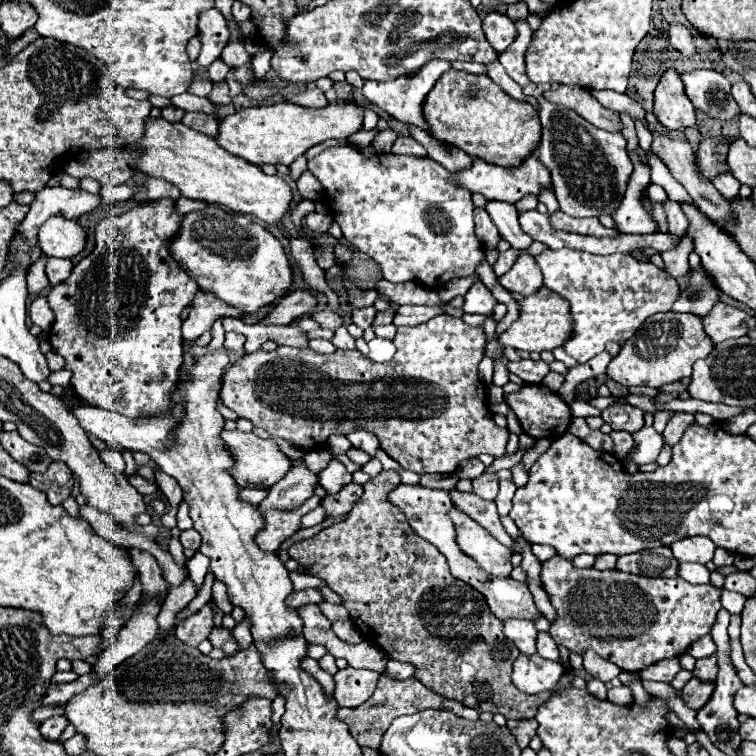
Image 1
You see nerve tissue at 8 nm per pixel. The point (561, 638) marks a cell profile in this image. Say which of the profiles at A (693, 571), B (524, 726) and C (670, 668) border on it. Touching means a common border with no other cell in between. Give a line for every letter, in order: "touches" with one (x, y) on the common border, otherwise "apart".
A: touches (692, 583)
B: apart
C: touches (658, 661)

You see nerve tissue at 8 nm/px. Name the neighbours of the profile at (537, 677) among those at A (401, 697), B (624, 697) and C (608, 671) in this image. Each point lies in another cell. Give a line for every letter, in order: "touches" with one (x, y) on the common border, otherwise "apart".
A: apart
B: apart
C: apart

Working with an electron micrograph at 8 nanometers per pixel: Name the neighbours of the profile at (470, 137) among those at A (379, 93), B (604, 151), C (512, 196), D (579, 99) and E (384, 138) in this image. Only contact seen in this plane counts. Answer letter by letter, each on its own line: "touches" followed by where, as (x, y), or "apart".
A: touches (427, 94)
B: touches (540, 131)
C: touches (501, 165)
D: apart
E: apart

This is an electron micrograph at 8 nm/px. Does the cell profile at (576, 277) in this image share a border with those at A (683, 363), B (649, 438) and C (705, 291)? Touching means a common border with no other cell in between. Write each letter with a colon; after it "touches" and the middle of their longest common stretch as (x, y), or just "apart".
A: touches (643, 322)
B: apart
C: touches (675, 301)

